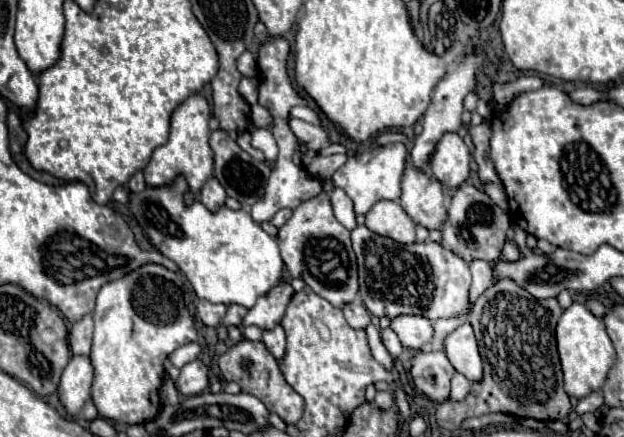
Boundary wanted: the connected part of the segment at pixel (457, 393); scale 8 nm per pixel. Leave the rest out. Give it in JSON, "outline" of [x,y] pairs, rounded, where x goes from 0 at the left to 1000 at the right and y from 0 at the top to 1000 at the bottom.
{"outline":[[[729,856],[726,870],[723,870],[723,902],[720,902],[720,915],[732,915],[732,920],[739,920],[739,915],[748,911],[752,892],[755,892],[755,874],[752,874],[745,860]]]}

